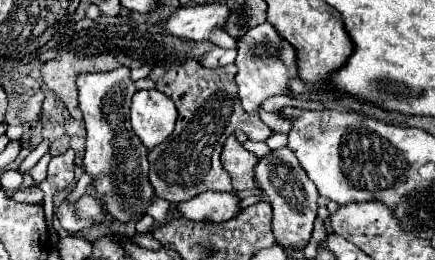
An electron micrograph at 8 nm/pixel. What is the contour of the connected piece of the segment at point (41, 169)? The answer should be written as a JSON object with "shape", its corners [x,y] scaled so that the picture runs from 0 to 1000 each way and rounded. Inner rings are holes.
{"shape":[[[106,588],[76,646],[62,658],[62,665],[76,677],[80,704],[92,704],[106,688],[108,638],[117,608],[117,596],[113,588]]]}

